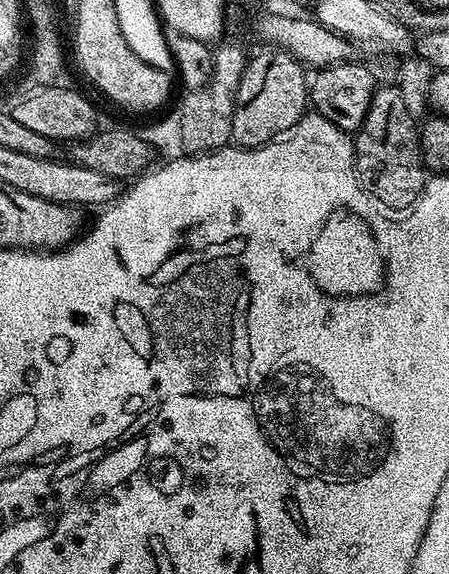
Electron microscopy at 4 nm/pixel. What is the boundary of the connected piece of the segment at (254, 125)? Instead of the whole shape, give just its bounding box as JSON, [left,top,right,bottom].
[231,51,310,148]

